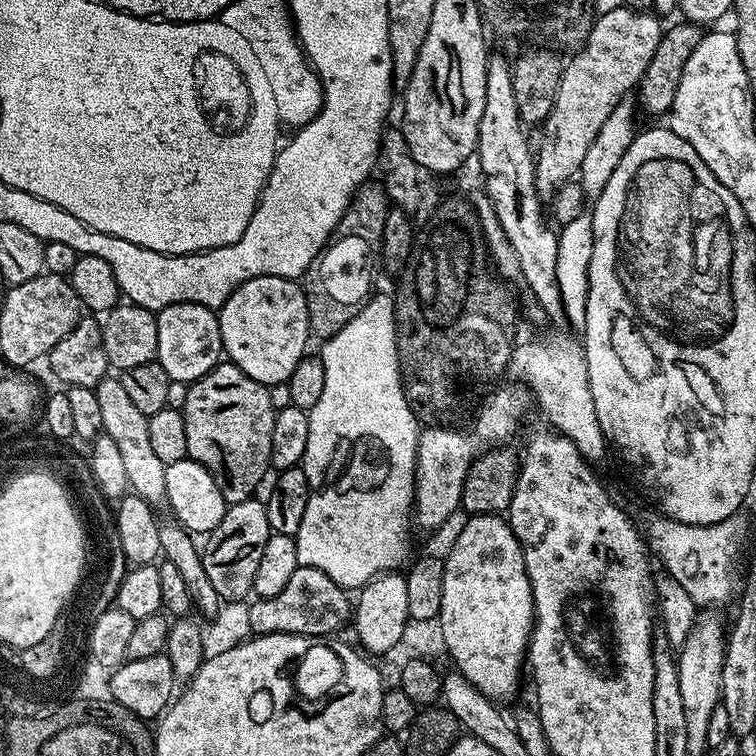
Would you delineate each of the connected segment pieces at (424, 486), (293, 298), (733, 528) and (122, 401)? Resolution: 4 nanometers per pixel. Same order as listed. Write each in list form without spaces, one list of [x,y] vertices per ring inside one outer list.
[[[511,386],[505,388],[493,387],[488,397],[480,404],[477,410],[476,425],[469,432],[459,432],[452,426],[428,426],[420,433],[418,450],[416,451],[416,503],[414,505],[414,520],[417,525],[421,524],[424,528],[440,528],[452,516],[452,511],[460,508],[460,499],[462,498],[462,486],[468,477],[468,471],[476,457],[485,450],[493,446],[504,446],[509,443],[508,439],[520,428],[520,423],[524,420],[524,415],[534,404],[534,397],[527,387],[520,392],[515,392]]]
[[[265,274],[258,278],[250,278],[230,298],[219,305],[220,337],[224,343],[223,355],[231,363],[236,364],[254,382],[259,384],[287,384],[290,374],[294,374],[294,366],[309,351],[310,329],[308,327],[308,303],[304,297],[303,287],[295,279],[287,280],[279,274]]]
[[[655,514],[642,520],[642,531],[644,539],[648,545],[649,551],[655,556],[655,559],[664,563],[663,571],[671,576],[678,585],[682,586],[694,603],[704,610],[715,610],[719,604],[724,604],[728,599],[735,597],[738,592],[738,580],[736,584],[736,559],[740,556],[740,547],[745,547],[746,532],[748,530],[748,520],[744,514],[737,514],[726,518],[717,524],[710,526],[698,526],[697,524],[687,524],[678,522],[674,518],[663,514]]]
[[[105,378],[95,388],[98,394],[98,402],[102,409],[103,435],[114,438],[118,445],[118,451],[122,454],[128,487],[135,495],[141,496],[147,504],[153,506],[163,505],[167,501],[166,496],[166,470],[162,458],[154,454],[150,447],[150,426],[148,416],[134,406],[133,400],[126,394],[126,386],[123,379]]]

